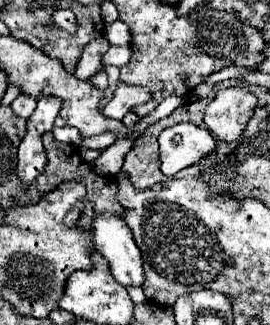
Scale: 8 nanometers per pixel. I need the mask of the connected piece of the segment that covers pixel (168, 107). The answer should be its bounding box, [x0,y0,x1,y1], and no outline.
[153,95,187,119]

